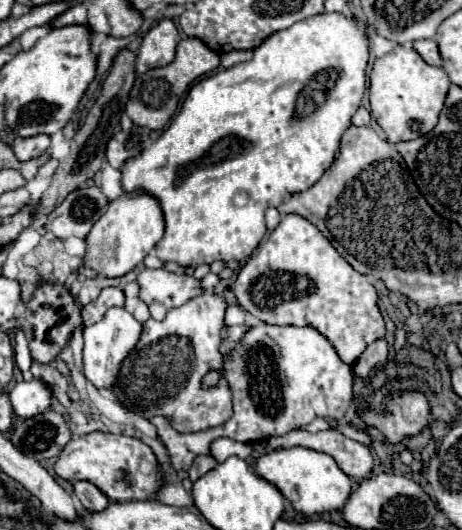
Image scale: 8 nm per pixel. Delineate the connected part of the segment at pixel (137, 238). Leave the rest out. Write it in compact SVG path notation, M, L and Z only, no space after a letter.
M144 189L122 193L108 205L108 211L94 223L92 231L88 233L84 267L104 277L126 275L138 263L142 263L142 259L156 247L162 235L164 235L164 213L160 201L154 195L146 193Z

